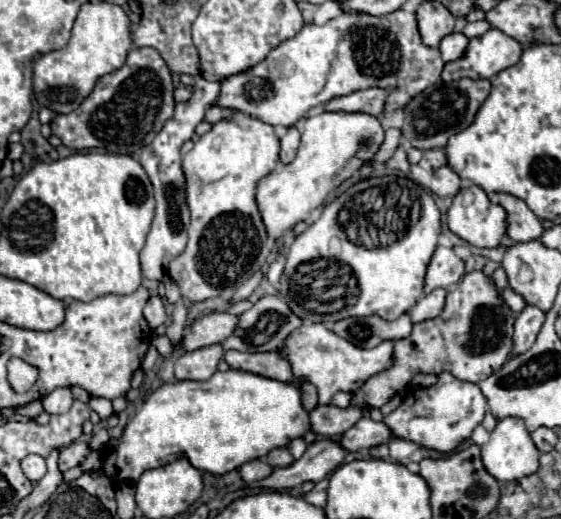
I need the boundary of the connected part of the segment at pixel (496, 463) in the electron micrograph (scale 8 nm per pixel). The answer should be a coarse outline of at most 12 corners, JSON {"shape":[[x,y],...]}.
{"shape":[[500,419],[482,447],[500,483],[532,475],[536,449],[522,419]]}

